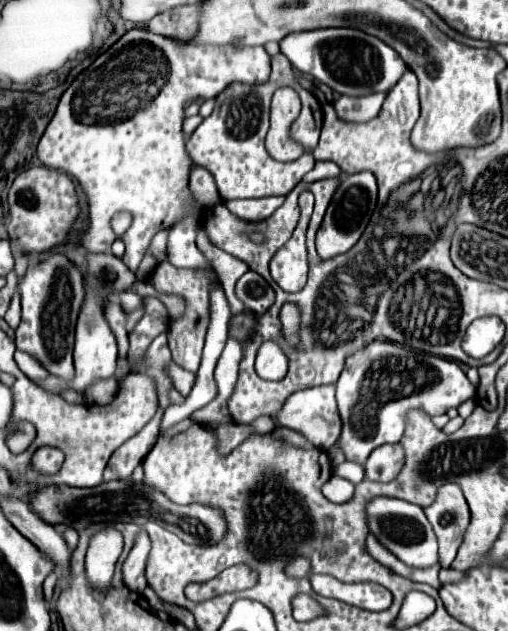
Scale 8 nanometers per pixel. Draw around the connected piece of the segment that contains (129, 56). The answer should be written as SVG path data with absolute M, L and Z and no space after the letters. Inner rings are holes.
M147 29L127 31L113 47L101 53L63 93L53 119L49 121L39 145L39 161L61 173L71 175L87 195L89 203L89 223L79 245L93 253L107 253L115 241L111 229L111 219L119 211L127 211L133 217L131 227L121 237L125 243L123 261L135 273L153 235L183 215L187 203L187 181L191 157L185 149L185 137L181 131L183 125L183 105L199 95L203 99L213 99L231 83L261 85L269 79L271 57L263 47L211 47L211 45L193 45L179 43L155 35Z

